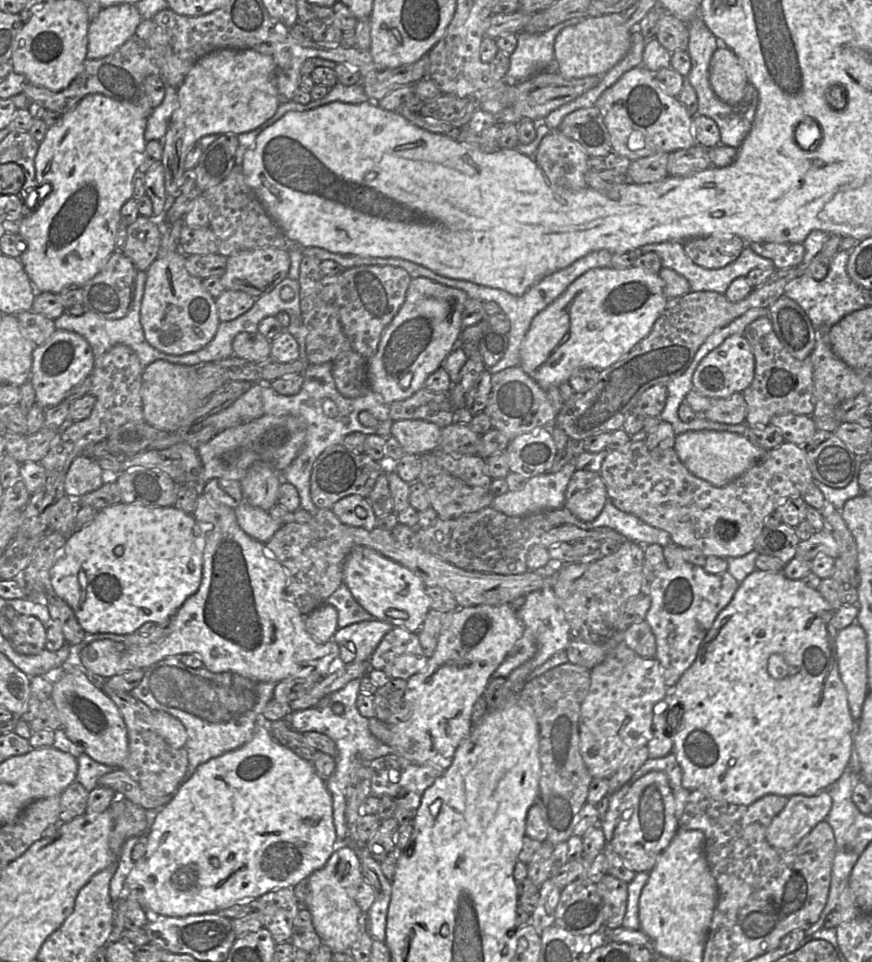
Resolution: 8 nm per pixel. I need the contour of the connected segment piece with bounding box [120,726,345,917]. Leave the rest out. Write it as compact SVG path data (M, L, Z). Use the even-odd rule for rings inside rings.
M265 726L255 727L253 738L239 749L210 759L198 766L194 774L179 786L171 800L158 812L145 835L147 837L146 853L134 863L124 882L120 898L127 899L129 892L141 890L144 898L144 911L168 917L216 913L220 909L237 904L238 900L246 897L258 899L273 890L294 888L302 880L309 878L313 872L323 868L336 849L345 846L345 842L337 840L332 800L326 783L318 777L309 762L279 744Z

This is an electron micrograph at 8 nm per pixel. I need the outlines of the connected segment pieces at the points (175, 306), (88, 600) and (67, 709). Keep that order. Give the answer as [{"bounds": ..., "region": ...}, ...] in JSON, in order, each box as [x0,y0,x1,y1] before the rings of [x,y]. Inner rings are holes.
[{"bounds":[140,250,220,355],"region":[[[180,250],[156,260],[146,271],[147,280],[142,298],[140,323],[147,342],[169,355],[194,353],[204,348],[215,337],[220,323],[215,299],[202,286],[202,279],[192,276],[185,268],[186,255]]]},{"bounds":[51,503,203,635],"region":[[[118,503],[106,507],[96,514],[93,521],[83,528],[66,537],[64,547],[51,569],[51,586],[57,596],[62,598],[73,609],[81,627],[86,633],[114,633],[130,635],[146,622],[162,623],[175,616],[185,600],[193,595],[199,588],[203,575],[203,554],[201,532],[193,515],[172,507],[148,506],[144,504]]]},{"bounds":[51,663,128,768],"region":[[[65,663],[62,669],[62,675],[53,683],[51,696],[61,717],[61,728],[90,758],[120,768],[128,756],[128,732],[119,708],[96,683],[90,681],[86,669]]]}]

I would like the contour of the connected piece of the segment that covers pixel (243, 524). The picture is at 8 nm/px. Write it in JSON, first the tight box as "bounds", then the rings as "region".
{"bounds":[235,501,283,543],"region":[[[243,501],[235,508],[237,523],[250,537],[267,543],[283,524],[276,522],[267,511]]]}

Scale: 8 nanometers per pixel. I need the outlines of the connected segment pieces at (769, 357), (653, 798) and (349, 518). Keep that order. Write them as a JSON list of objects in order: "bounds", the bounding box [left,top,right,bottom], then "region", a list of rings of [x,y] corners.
[{"bounds":[742,316,814,426],"region":[[[768,316],[760,317],[750,323],[744,330],[744,337],[750,343],[755,358],[753,381],[742,392],[747,404],[747,415],[745,418],[747,426],[765,426],[770,424],[770,420],[774,416],[786,413],[811,416],[814,410],[813,364],[811,356],[803,360],[794,358],[778,339]]]},{"bounds":[610,771,679,872],"region":[[[650,771],[639,778],[619,807],[618,823],[610,841],[613,850],[624,860],[634,872],[650,872],[659,855],[667,848],[679,829],[679,820],[675,816],[676,802],[667,775],[661,771]]]},{"bounds":[331,496,376,530],"region":[[[346,496],[337,501],[331,510],[343,524],[366,530],[376,526],[376,515],[367,499],[362,496]]]}]

